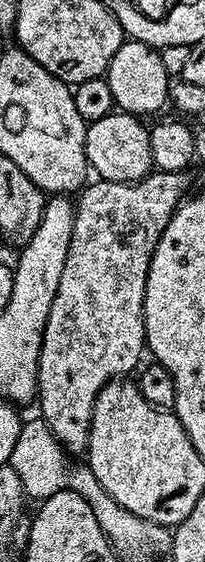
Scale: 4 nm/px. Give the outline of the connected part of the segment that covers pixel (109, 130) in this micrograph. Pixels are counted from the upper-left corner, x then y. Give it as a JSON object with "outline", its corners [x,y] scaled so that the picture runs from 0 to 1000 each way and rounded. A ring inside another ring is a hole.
{"outline":[[[556,196],[449,215],[415,231],[415,272],[439,301],[502,320],[654,327],[751,304],[727,228],[702,212],[629,199]]]}

